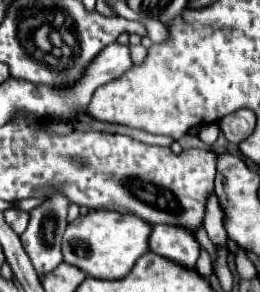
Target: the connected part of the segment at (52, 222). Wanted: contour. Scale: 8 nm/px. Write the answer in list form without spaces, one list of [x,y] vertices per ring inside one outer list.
[[[50,194],[40,206],[30,210],[30,224],[20,236],[38,276],[54,270],[62,262],[60,242],[66,230],[70,200],[64,194]]]

